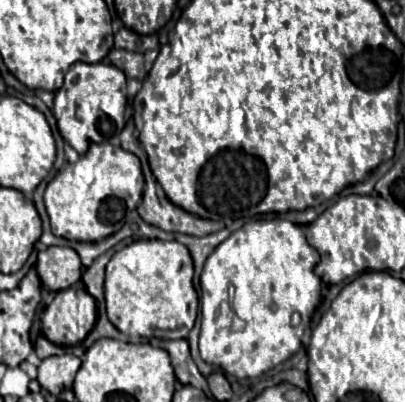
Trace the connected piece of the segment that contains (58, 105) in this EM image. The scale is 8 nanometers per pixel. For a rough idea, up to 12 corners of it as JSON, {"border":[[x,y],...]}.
{"border":[[72,64],[52,108],[78,154],[126,124],[126,76]]}

